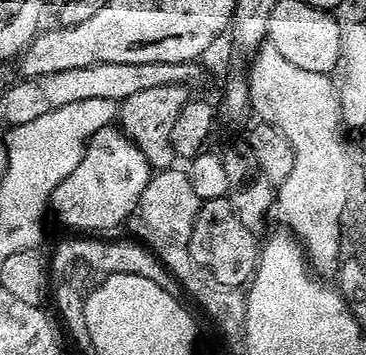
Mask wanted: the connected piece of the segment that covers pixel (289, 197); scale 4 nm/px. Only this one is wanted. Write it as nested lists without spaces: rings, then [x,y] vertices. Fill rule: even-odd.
[[[272,45],[259,46],[251,58],[250,109],[261,121],[278,127],[292,146],[294,157],[292,170],[277,187],[273,213],[278,213],[286,225],[283,227],[297,238],[311,271],[318,276],[333,275],[340,263],[338,249],[344,245],[343,231],[334,218],[338,218],[342,198],[346,198],[346,158],[338,146],[338,139],[344,136],[338,87],[330,74],[307,72],[288,64]]]

